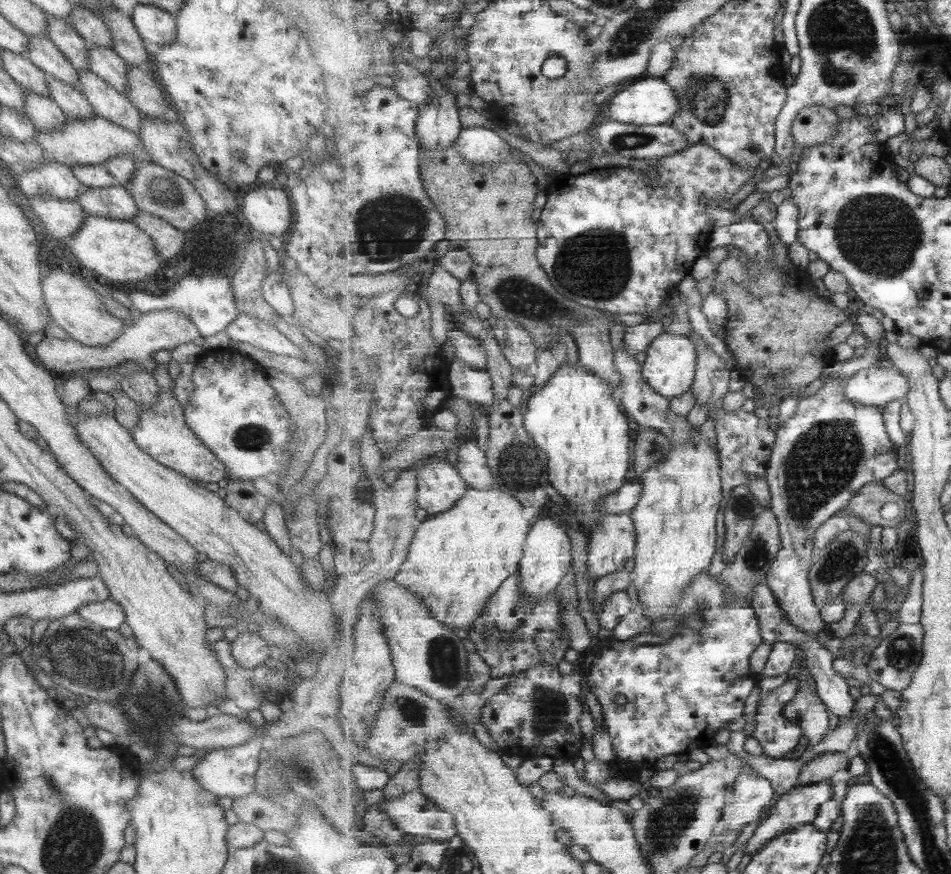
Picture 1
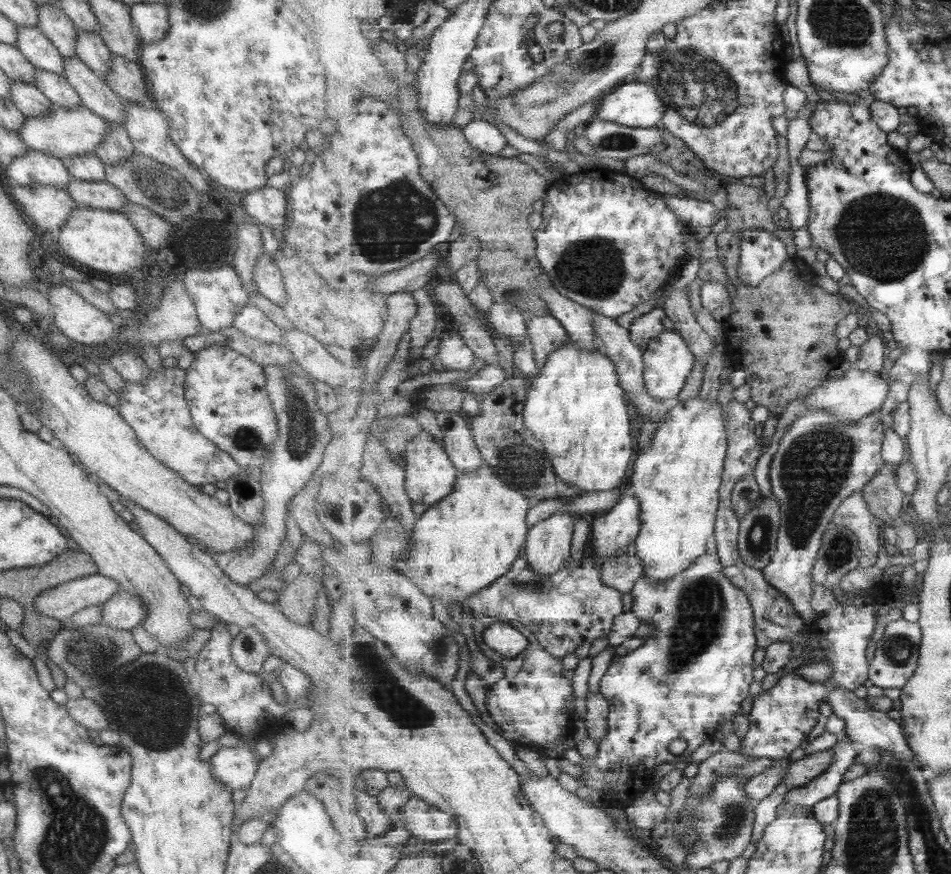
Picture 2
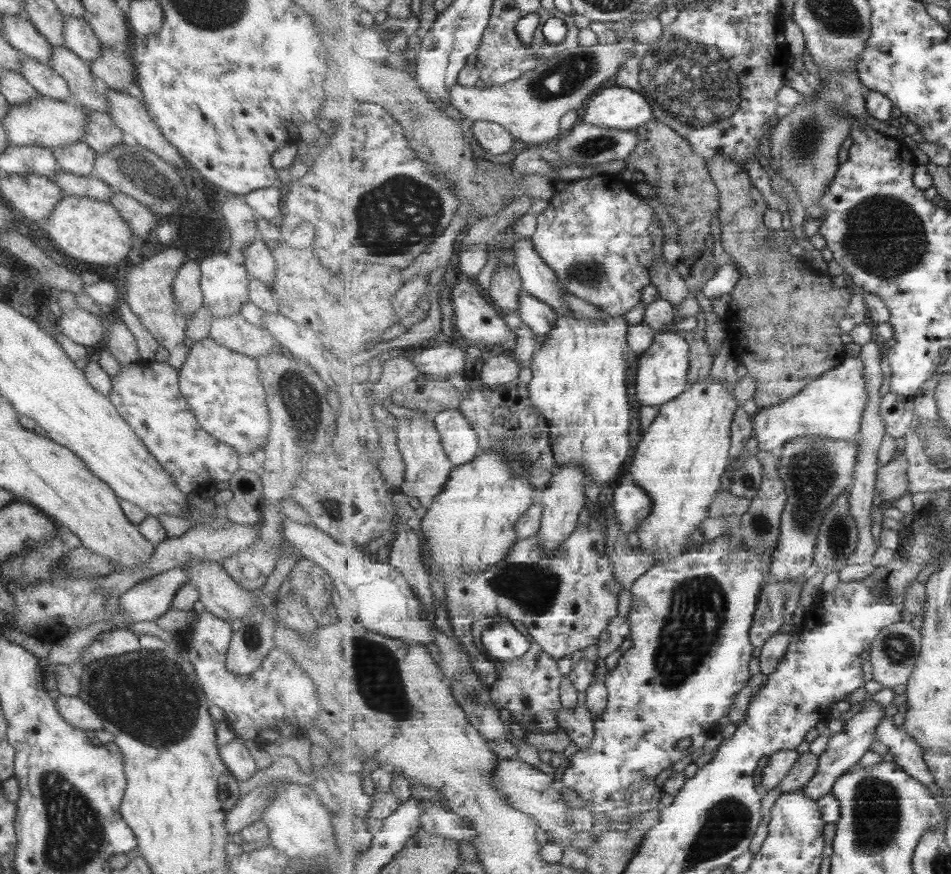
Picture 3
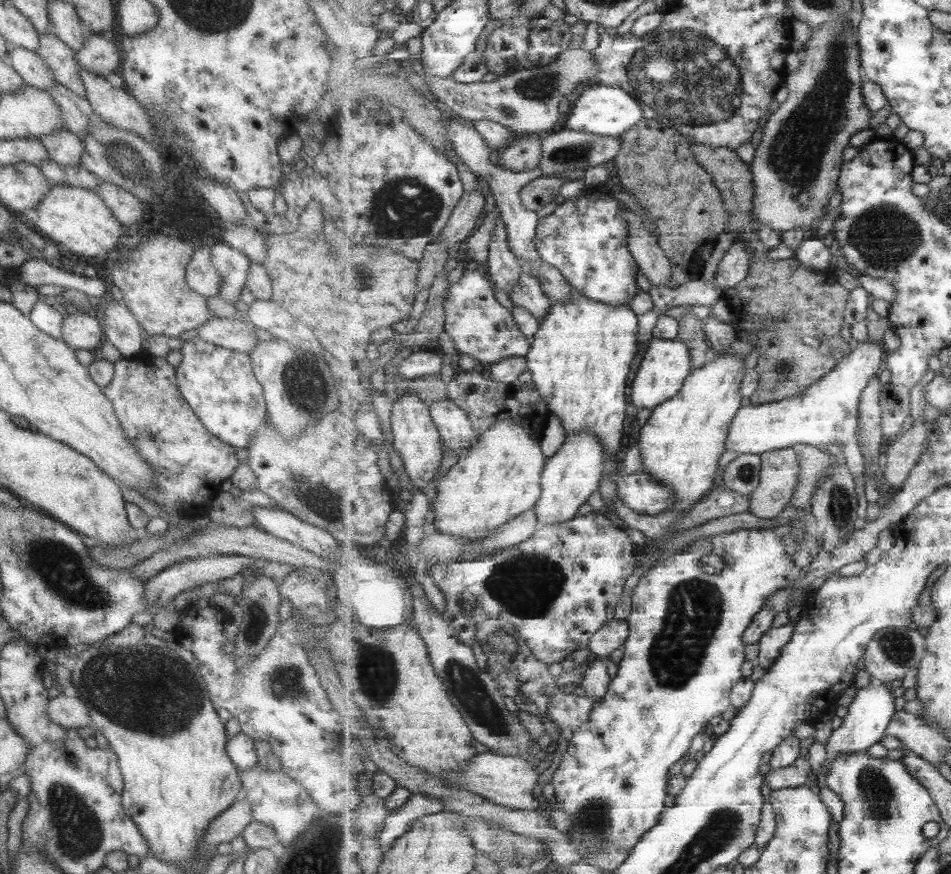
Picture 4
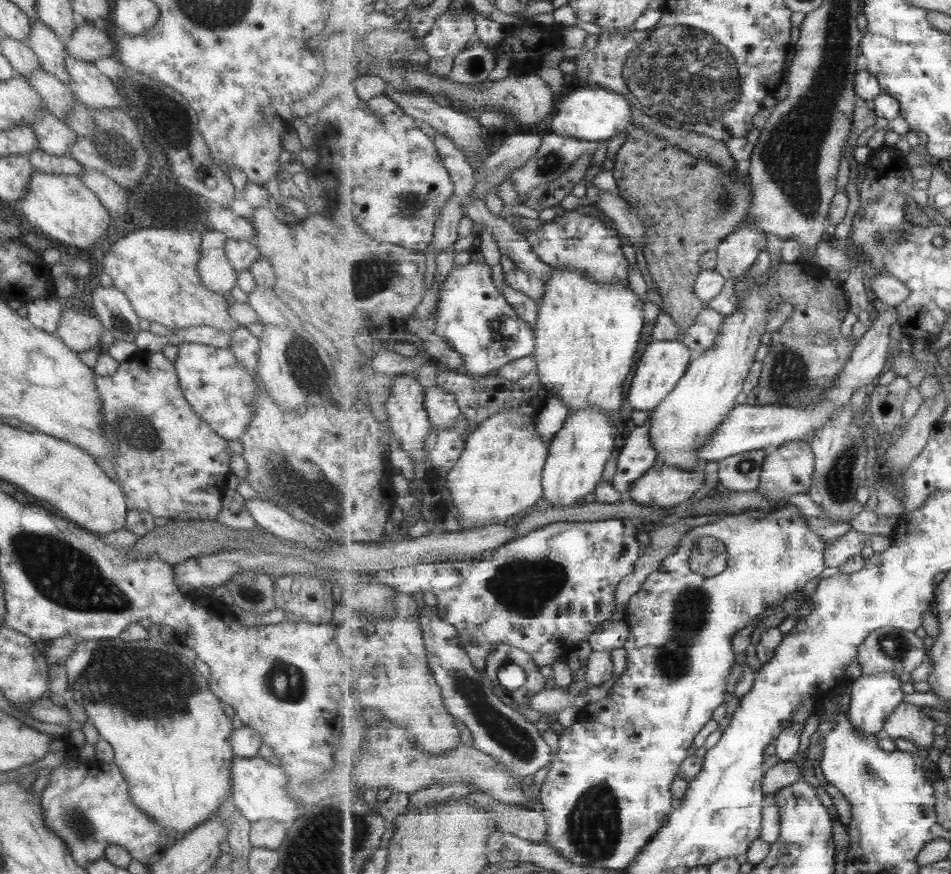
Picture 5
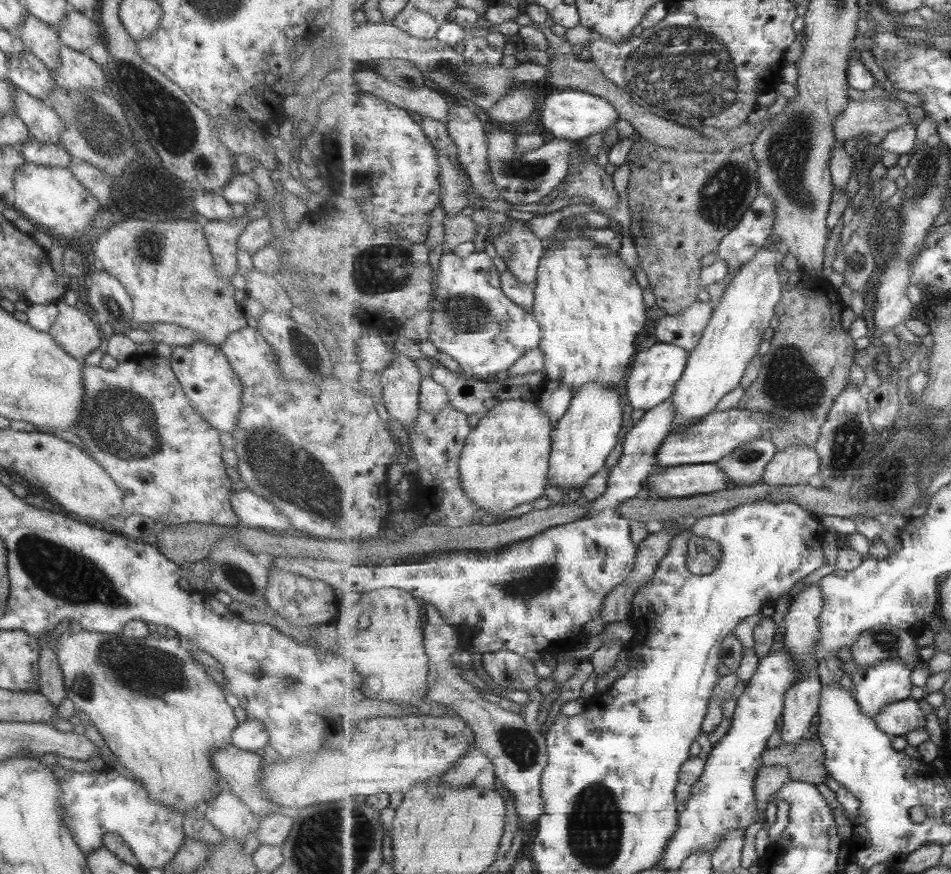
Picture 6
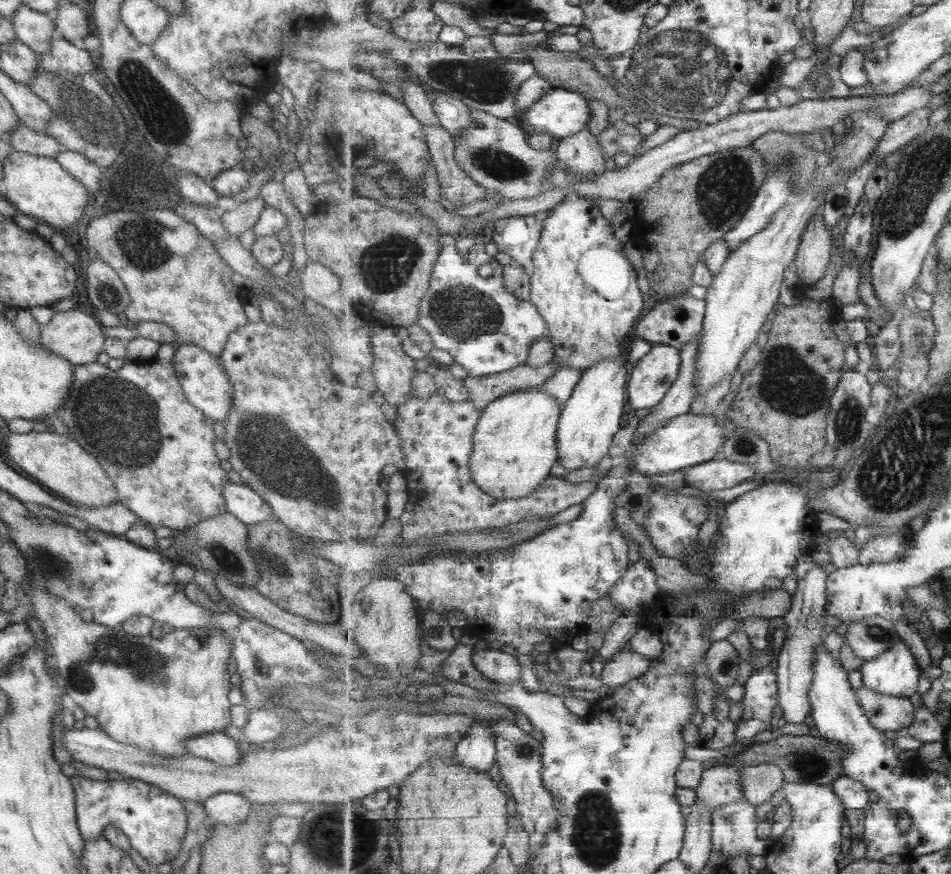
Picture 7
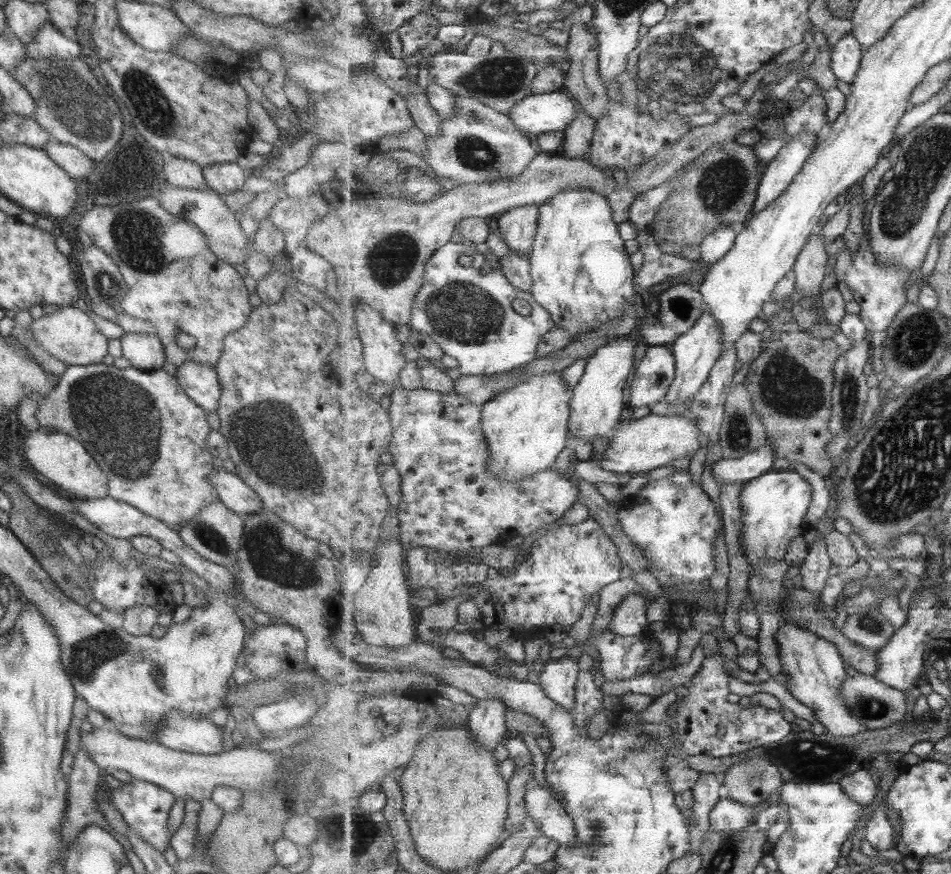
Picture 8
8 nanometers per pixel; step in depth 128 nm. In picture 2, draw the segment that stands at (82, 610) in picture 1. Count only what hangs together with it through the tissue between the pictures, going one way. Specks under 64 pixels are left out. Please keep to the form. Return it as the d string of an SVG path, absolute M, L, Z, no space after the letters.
M125 591L112 594L101 604L99 610L101 624L128 631L139 625L143 616L145 616L145 607L141 605L141 599Z

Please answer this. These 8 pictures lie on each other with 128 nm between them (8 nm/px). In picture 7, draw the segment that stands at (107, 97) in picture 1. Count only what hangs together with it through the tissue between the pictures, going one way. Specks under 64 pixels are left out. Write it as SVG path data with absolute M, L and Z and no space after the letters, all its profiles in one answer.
M21 3L11 19L13 32L19 42L37 55L49 52L51 39L56 35L52 14L39 13Z

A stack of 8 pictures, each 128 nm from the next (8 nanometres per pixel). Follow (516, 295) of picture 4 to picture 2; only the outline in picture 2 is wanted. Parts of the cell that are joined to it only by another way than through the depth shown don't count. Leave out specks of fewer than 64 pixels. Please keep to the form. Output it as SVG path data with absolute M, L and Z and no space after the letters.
M551 314L527 319L528 336L534 348L539 373L547 363L548 356L571 340L561 322Z

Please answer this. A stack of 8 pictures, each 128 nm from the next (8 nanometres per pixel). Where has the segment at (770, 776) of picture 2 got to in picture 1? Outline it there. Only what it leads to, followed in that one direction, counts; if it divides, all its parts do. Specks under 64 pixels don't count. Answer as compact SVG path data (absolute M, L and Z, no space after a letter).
M743 768L741 775L727 795L727 807L719 831L739 830L750 822L759 824L773 802L775 790L772 783L756 774L753 768Z

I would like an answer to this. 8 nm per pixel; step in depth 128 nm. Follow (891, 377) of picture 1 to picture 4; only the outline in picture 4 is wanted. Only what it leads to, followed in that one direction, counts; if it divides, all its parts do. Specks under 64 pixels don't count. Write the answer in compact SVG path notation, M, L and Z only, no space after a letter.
M867 340L850 354L832 372L823 376L817 384L805 392L782 401L773 401L762 405L749 404L741 407L727 438L726 450L738 455L763 455L771 451L804 446L826 448L842 446L843 456L847 459L850 471L857 484L859 508L857 516L865 517L866 482L865 457L858 436L860 418L860 400L865 389L870 386L872 377L877 375L887 355L883 342Z

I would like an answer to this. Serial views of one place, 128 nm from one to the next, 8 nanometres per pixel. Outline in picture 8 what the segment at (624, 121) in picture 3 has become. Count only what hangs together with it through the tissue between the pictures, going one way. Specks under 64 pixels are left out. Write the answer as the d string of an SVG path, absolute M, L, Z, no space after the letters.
M563 90L527 96L510 113L519 130L530 137L565 131L576 116L575 100Z

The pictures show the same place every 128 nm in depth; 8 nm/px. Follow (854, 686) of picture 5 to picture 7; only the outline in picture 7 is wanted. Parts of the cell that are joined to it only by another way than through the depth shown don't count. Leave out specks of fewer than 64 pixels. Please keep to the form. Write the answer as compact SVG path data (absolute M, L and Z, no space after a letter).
M899 641L886 653L868 660L860 668L862 682L883 695L909 697L919 688L922 669L907 642Z

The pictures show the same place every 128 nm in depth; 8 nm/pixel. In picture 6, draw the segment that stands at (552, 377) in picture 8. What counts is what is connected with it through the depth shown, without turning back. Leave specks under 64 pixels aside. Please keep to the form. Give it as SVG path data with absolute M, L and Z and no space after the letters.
M505 401L477 418L474 427L459 462L467 495L487 513L498 516L541 498L550 474L553 425L539 401Z

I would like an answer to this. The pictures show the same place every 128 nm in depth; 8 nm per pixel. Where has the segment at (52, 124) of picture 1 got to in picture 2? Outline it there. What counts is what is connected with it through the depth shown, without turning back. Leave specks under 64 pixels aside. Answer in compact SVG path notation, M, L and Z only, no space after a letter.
M11 81L9 87L11 103L21 111L25 117L39 117L49 111L51 104L42 92L33 84L21 81Z

